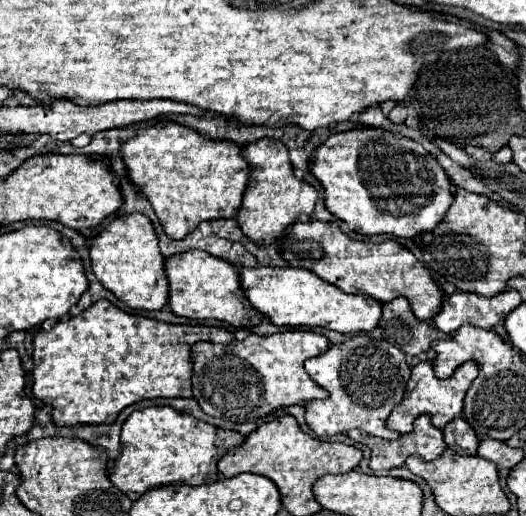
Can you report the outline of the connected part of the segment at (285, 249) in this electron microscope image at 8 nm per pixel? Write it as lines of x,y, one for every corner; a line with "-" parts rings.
297,221
285,237
279,239
279,253
291,267
303,267
319,275
331,285
337,285
343,293
367,295
379,303
393,301
395,297
407,297
413,315
417,319
433,319
443,303
443,293
431,279
429,271
415,259
411,251
389,239
383,243
367,243
349,239
337,223
323,221

